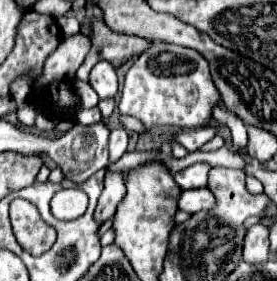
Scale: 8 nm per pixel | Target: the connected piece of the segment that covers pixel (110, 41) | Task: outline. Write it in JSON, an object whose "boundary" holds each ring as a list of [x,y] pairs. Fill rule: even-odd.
{"boundary":[[[97,18],[97,20],[93,20],[93,30],[91,30],[91,50],[89,50],[85,62],[79,66],[75,78],[89,80],[89,72],[99,60],[107,60],[117,68],[121,62],[141,54],[147,48],[149,48],[149,44],[145,38],[113,34],[113,30],[109,30],[109,26],[101,18]]]}

